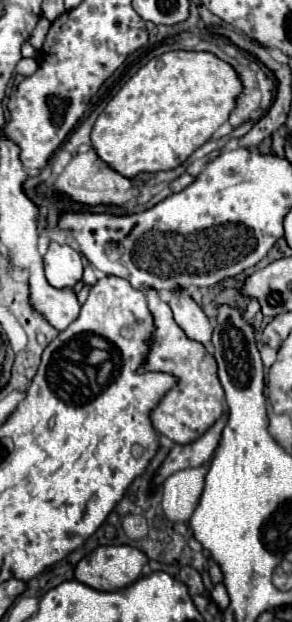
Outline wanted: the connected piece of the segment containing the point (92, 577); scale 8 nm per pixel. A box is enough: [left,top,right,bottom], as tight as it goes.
[76,544,146,590]

